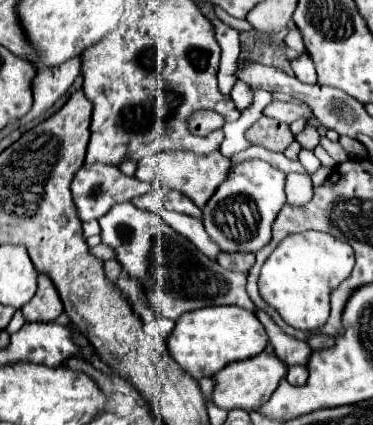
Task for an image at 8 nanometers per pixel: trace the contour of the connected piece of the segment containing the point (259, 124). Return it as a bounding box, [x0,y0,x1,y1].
[247,118,295,152]

